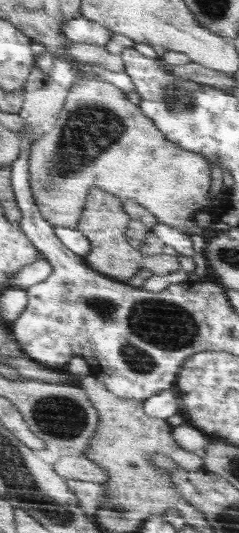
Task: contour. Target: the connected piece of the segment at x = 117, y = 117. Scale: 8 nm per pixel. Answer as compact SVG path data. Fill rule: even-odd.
M81 76L71 89L68 89L69 96L64 103L63 109L60 111L57 121L54 123L54 127L49 131L43 132L36 140L29 142L31 145L30 155L30 188L33 191L35 203L38 204L38 210L42 216L49 220L50 224L54 227L71 227L77 228L79 218L82 217L83 210L86 207L86 198L89 197L89 191L95 187L111 192L113 195L118 195L121 199L132 199L148 209L159 222L170 225L175 229L181 230L189 237L200 235L204 238L204 231L206 228L197 228L195 226L195 215L197 213L217 213L217 207L215 207L214 200L216 195L211 195L211 185L213 185L213 179L211 179L211 165L207 162L207 157L199 155L197 152L187 151L185 148L179 148L179 145L175 144L173 140L167 138L167 135L159 129L154 120L147 116L145 112L133 104L126 98L126 93L121 92L119 88L113 84L107 82L101 82L97 78L87 78L87 76Z

